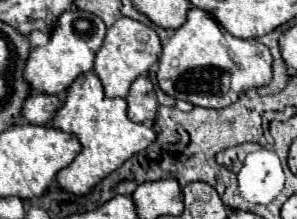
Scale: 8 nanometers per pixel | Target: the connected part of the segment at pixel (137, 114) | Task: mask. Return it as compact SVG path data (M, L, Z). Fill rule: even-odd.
M138 76L132 86L130 86L130 92L126 96L126 102L128 102L128 118L132 122L146 122L146 124L152 124L154 118L156 118L156 94L154 94L154 88L152 88L152 82L144 76Z

